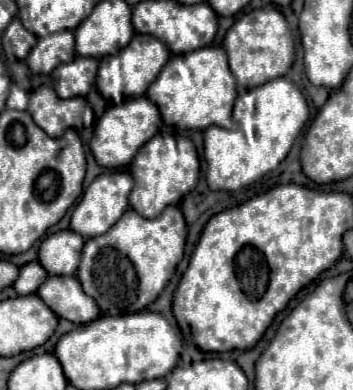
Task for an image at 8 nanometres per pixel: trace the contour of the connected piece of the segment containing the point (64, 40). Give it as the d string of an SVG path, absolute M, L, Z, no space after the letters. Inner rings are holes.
M62 30L36 38L36 46L28 54L28 66L34 74L50 74L58 64L76 56L74 30Z

